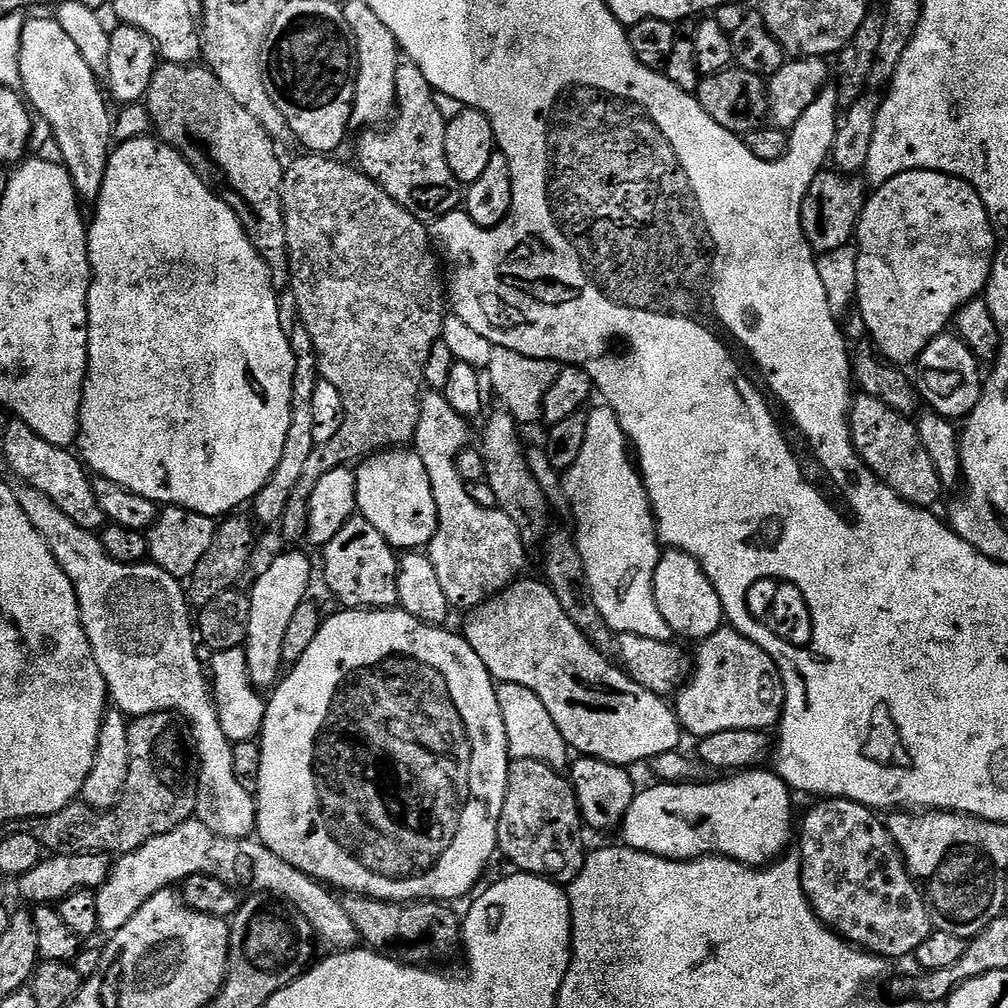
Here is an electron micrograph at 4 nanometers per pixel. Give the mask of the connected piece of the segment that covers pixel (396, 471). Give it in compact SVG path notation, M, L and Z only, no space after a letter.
M410 448L385 449L361 461L356 473L357 511L396 550L416 550L430 544L437 530L437 506L425 466Z

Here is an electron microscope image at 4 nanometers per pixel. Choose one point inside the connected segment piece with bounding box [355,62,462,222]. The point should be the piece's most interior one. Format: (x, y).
(409, 159)

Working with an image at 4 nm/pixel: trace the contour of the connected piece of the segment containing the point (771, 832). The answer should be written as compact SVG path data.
M766 768L733 773L717 780L720 781L706 784L658 782L646 790L641 789L621 820L618 829L621 843L627 848L666 857L668 860L698 860L704 856L722 856L751 868L761 868L779 859L791 836L792 839L794 836L793 797L785 781L775 771L766 771Z

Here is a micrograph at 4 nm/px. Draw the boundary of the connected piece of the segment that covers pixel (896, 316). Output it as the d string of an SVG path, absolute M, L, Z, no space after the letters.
M903 172L894 177L890 182L879 185L875 189L876 192L867 197L864 209L860 215L860 221L856 224L855 243L860 246L855 249L857 258L857 290L855 296L855 307L860 307L859 319L863 321L865 333L870 337L876 345L875 351L879 353L883 359L889 364L897 366L908 366L911 362L919 361L922 350L926 350L928 343L936 336L945 335L944 328L953 323L956 318L956 312L962 306L966 306L966 302L977 299L987 289L988 280L992 277L992 263L996 261L996 250L998 241L996 238L996 229L993 228L986 206L982 202L982 198L974 190L974 186L970 186L964 180L960 180L956 176L948 176L944 172Z

